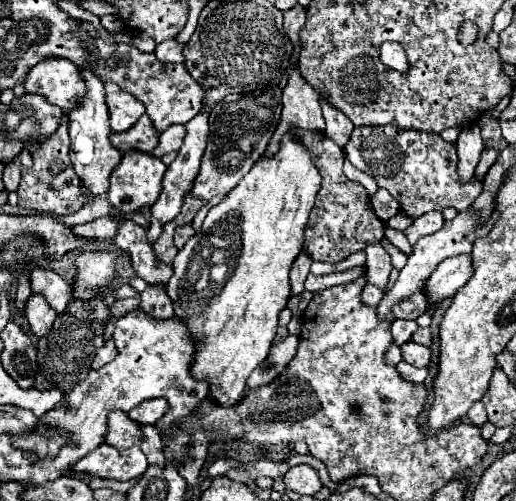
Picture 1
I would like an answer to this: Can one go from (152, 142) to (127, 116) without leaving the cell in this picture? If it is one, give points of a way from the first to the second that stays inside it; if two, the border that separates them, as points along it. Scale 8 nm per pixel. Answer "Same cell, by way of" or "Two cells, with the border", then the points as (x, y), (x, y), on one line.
Two cells, with the border (111, 132), (125, 132), (126, 130), (132, 128), (132, 126), (135, 126), (136, 122), (138, 122), (138, 120), (143, 115), (145, 115)

